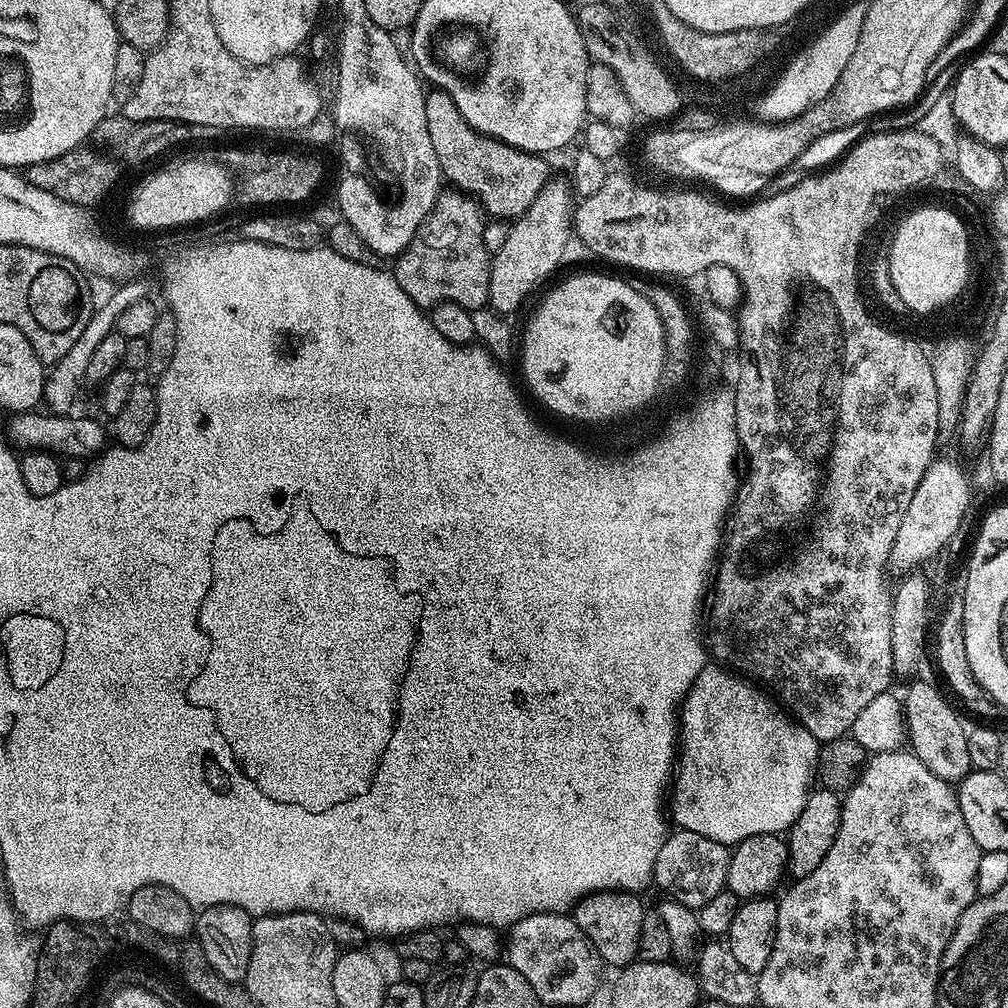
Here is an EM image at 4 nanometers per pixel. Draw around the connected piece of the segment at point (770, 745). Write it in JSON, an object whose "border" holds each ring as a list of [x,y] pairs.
{"border":[[[705,666],[684,695],[678,713],[678,755],[670,777],[671,823],[729,846],[754,838],[754,834],[787,833],[806,806],[808,783],[814,780],[822,745],[791,715],[776,712],[777,705],[772,705],[759,687],[751,686],[756,687],[723,667]]]}

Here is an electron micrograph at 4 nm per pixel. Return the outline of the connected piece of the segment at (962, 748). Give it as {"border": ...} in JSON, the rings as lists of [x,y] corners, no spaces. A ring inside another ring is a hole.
{"border":[[[916,680],[902,693],[906,740],[910,751],[938,778],[956,786],[973,771],[970,749],[966,746],[968,728],[948,705],[948,700],[928,680]]]}

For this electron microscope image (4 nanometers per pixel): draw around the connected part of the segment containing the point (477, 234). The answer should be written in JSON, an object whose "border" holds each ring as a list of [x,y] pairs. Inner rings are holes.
{"border":[[[455,190],[441,191],[430,214],[416,231],[410,246],[405,252],[401,252],[395,261],[397,264],[396,268],[394,267],[394,275],[398,286],[402,286],[406,294],[410,294],[410,298],[419,308],[431,310],[439,304],[457,304],[469,310],[477,310],[476,308],[485,307],[488,304],[492,256],[486,250],[486,242],[482,242],[485,223],[482,209],[472,197]]]}

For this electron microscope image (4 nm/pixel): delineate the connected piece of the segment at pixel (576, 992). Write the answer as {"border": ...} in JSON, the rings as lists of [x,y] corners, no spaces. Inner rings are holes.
{"border":[[[538,912],[514,923],[506,936],[506,960],[526,978],[539,1001],[552,1006],[586,1003],[593,996],[604,970],[603,960],[576,920],[560,912]]]}

